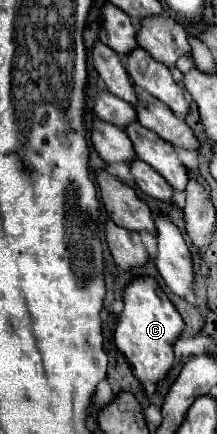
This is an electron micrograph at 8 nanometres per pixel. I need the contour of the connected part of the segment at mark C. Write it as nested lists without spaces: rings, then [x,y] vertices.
[[[139,279],[133,281],[123,293],[125,309],[119,315],[119,323],[115,329],[115,345],[129,359],[133,375],[141,383],[159,383],[167,379],[169,371],[175,365],[173,345],[181,337],[183,319],[179,311],[173,307],[169,297],[159,291],[155,279]]]

